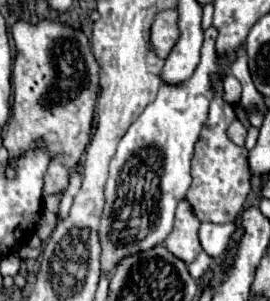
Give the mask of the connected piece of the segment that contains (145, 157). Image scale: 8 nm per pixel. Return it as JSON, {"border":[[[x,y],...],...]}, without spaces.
{"border":[[[210,27],[206,31],[202,57],[194,75],[180,85],[162,85],[154,103],[150,103],[144,109],[144,113],[128,127],[128,131],[118,143],[118,151],[110,161],[110,177],[106,181],[106,205],[102,211],[102,225],[98,227],[98,239],[102,245],[102,257],[100,257],[102,275],[112,275],[118,261],[122,261],[122,257],[130,257],[130,253],[140,253],[140,251],[152,249],[154,245],[162,245],[172,231],[176,205],[186,197],[186,191],[192,181],[190,159],[194,155],[194,143],[198,141],[198,135],[206,123],[208,105],[214,97],[210,75],[220,71],[224,63],[224,59],[218,57],[214,47],[216,37],[218,37],[218,31]]]}

